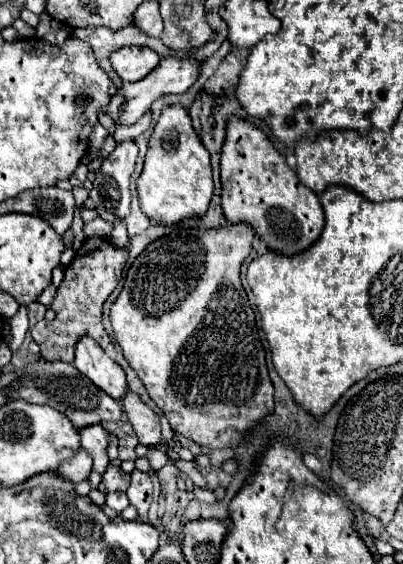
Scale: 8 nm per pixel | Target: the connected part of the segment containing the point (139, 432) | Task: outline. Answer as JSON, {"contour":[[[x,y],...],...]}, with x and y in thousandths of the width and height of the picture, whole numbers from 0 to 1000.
{"contour":[[[330,691],[310,695],[305,723],[320,738],[335,773],[345,777],[345,787],[365,791],[365,787],[400,787],[404,784],[395,738],[365,716],[355,716],[355,709],[345,706],[340,695],[330,695]]]}

